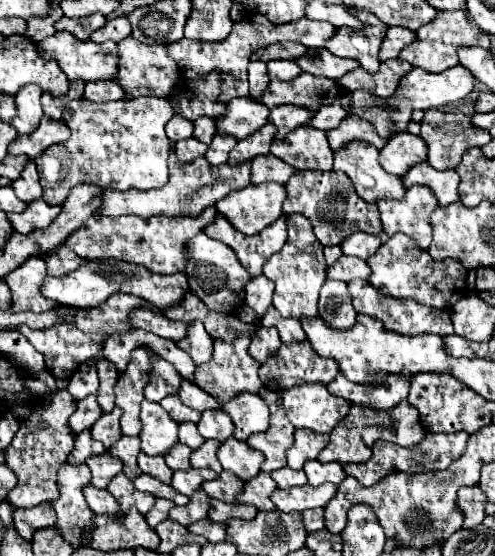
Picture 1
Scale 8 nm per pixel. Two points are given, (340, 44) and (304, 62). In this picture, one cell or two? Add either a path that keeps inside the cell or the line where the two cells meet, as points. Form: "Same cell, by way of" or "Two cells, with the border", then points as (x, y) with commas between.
Two cells, with the border (325, 47), (325, 49), (328, 49), (331, 53), (333, 53), (333, 55), (336, 55), (337, 57), (356, 59), (360, 63), (360, 66)

